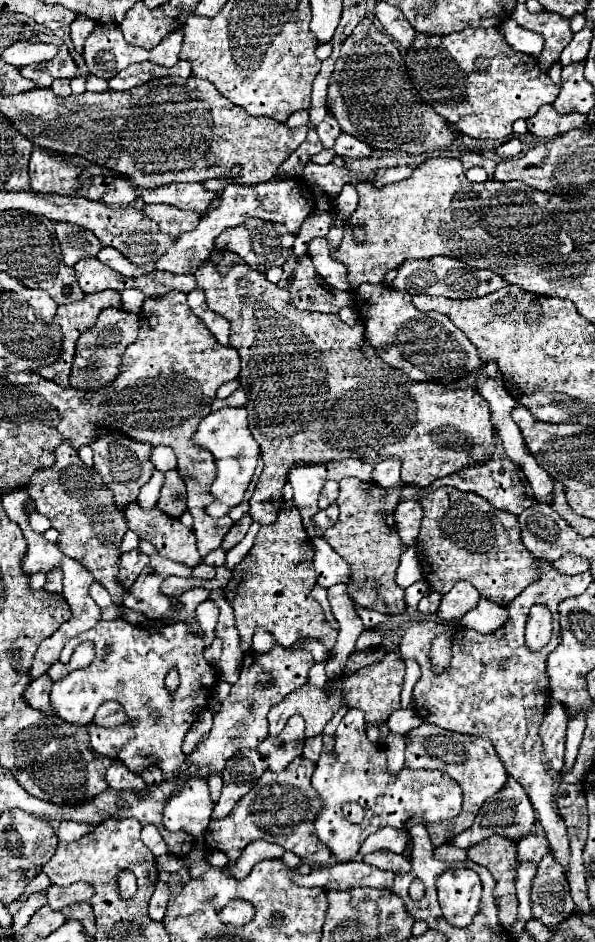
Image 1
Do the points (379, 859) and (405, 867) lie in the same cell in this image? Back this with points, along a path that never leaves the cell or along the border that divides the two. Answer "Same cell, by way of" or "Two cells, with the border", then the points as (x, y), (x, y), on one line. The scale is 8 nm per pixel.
Same cell, by way of (393, 866)

